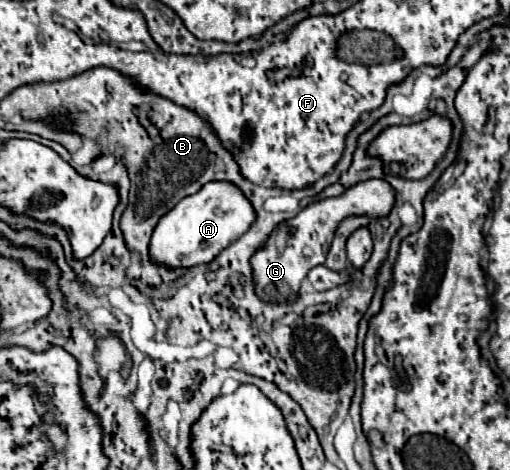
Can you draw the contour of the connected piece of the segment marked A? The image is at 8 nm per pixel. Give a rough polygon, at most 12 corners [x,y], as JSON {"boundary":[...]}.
{"boundary":[[209,181],[165,213],[151,259],[209,263],[257,219],[231,181]]}

